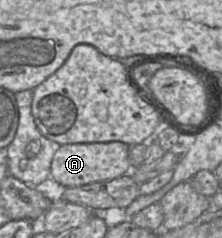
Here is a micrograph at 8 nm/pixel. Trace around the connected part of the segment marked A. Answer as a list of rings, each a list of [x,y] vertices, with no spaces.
[[[120,141],[96,143],[70,143],[55,152],[50,176],[65,187],[78,187],[89,183],[107,181],[128,174],[132,170],[129,145]]]

